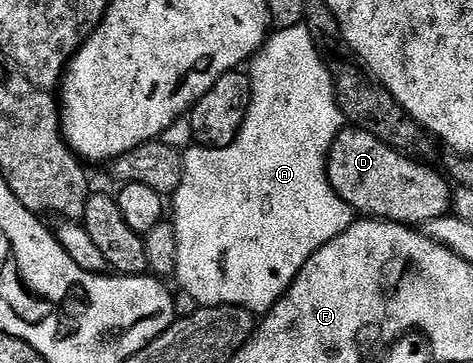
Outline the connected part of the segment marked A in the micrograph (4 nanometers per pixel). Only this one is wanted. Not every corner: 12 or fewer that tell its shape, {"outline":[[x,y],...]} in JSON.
{"outline":[[308,24],[255,58],[222,149],[184,150],[175,281],[268,311],[353,226]]}

